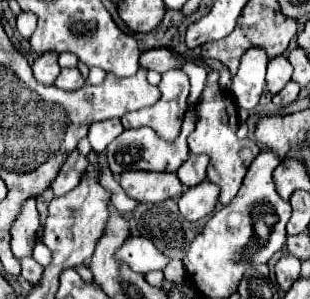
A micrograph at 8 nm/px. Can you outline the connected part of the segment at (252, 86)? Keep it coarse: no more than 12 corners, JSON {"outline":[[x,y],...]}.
{"outline":[[249,49],[229,89],[251,111],[265,89],[267,51]]}

